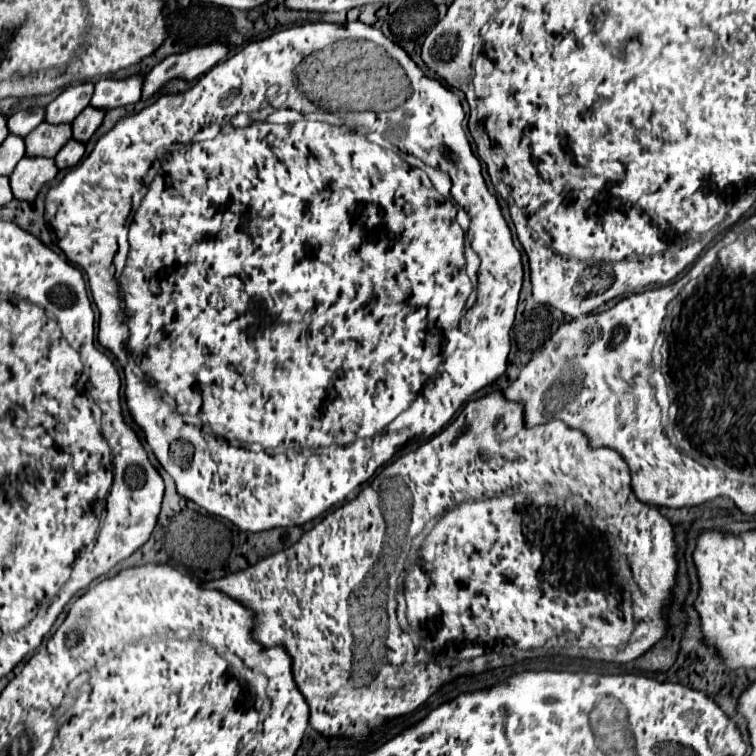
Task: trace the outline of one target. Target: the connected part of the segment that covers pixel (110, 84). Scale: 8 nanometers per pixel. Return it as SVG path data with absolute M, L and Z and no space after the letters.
M134 74L126 80L112 80L112 78L102 78L96 82L94 96L92 96L92 106L96 108L118 108L126 104L134 104L142 96L142 74Z

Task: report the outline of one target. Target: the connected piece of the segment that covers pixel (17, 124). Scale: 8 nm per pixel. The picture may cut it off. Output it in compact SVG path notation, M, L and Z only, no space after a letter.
M44 108L38 110L20 110L8 118L8 128L12 134L26 136L32 132L40 122L44 122Z

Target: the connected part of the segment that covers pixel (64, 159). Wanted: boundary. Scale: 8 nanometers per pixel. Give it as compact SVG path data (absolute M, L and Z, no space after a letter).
M68 140L68 144L64 144L64 148L60 148L60 152L56 154L56 166L62 168L72 168L80 162L80 158L84 156L84 144L78 140Z

